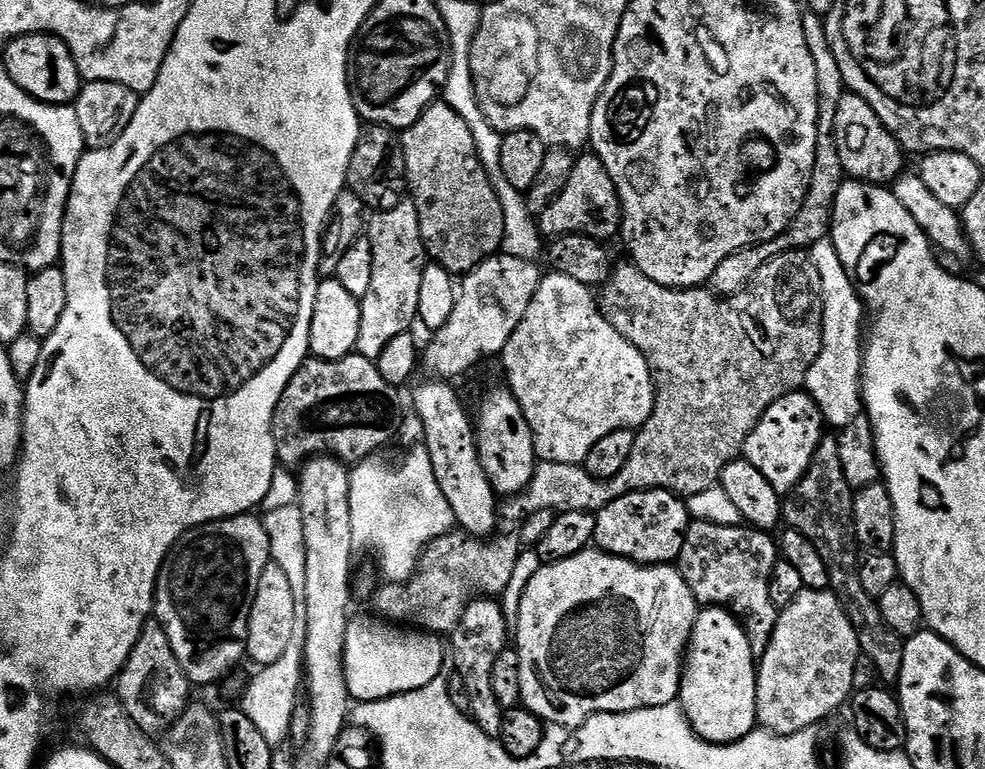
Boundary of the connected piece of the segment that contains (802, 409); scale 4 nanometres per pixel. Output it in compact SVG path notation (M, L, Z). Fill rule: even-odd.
M807 391L788 392L760 415L750 438L746 438L742 456L764 475L766 482L770 482L776 492L787 494L806 474L825 432L826 425L820 407Z

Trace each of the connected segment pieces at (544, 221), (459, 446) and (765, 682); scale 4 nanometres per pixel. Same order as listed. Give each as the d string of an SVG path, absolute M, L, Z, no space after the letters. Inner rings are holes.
M587 154L580 156L574 170L570 174L570 182L566 182L566 190L554 198L554 202L545 212L539 213L538 227L541 237L555 238L582 234L594 236L601 242L608 242L612 235L622 228L622 213L620 211L620 196L616 192L614 182L606 170L606 166L595 156Z
M434 383L422 385L416 392L416 416L424 423L422 444L432 459L434 478L438 478L446 502L450 502L455 523L469 537L491 537L498 528L498 496L492 491L492 484L480 461L473 421L470 416L468 420L464 404L451 388L451 383Z
M805 589L778 615L774 634L759 659L756 677L757 723L776 736L807 731L853 695L854 667L861 655L857 631L830 590Z

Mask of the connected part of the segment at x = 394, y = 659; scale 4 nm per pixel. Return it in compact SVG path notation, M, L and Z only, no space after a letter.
M372 614L349 619L344 643L344 677L349 697L356 702L385 700L441 679L444 660L446 664L446 644L440 640L443 639L439 635L405 630Z

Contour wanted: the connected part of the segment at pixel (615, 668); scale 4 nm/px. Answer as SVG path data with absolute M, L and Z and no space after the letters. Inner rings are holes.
M588 546L583 551L565 560L545 563L528 579L520 596L520 613L514 616L514 648L516 660L520 663L520 696L523 707L545 725L557 728L581 728L592 716L599 712L633 712L639 708L653 708L673 703L680 694L682 665L686 660L688 641L696 625L698 605L690 586L675 567L666 564L635 564L621 556L612 556L595 546Z

